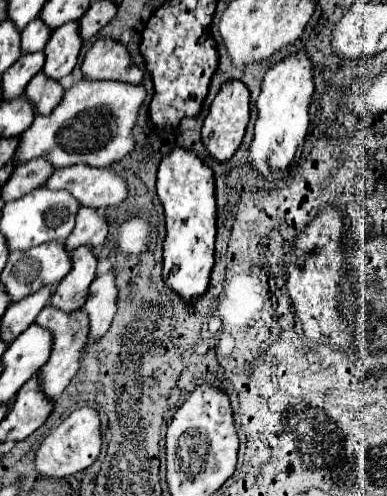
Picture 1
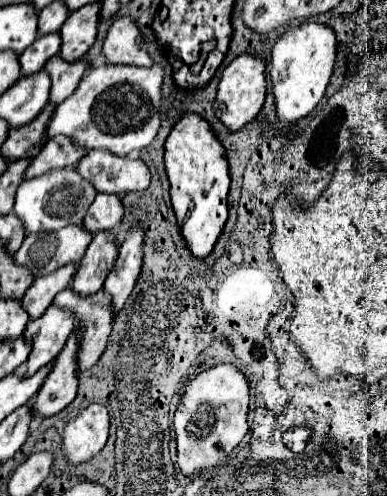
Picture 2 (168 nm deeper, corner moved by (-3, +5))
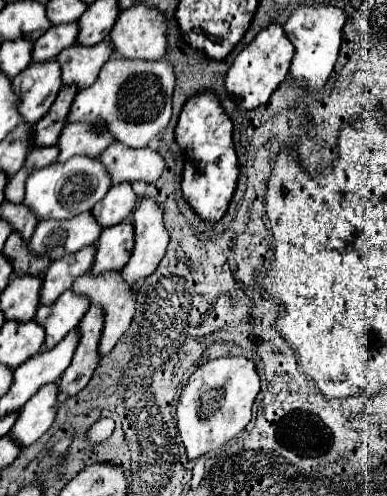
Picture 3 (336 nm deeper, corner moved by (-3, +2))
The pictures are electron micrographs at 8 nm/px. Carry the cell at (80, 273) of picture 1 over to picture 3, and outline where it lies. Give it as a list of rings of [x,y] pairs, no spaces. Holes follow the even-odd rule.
[[[121,222],[117,226],[103,228],[103,234],[97,242],[97,254],[91,274],[121,270],[129,262],[133,246],[135,246],[135,228],[131,222]]]

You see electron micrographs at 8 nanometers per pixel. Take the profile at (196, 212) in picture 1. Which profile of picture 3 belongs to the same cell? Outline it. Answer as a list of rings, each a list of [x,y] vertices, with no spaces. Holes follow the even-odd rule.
[[[213,90],[199,92],[185,102],[175,128],[175,138],[177,144],[187,152],[181,184],[185,200],[191,204],[201,220],[211,224],[219,222],[235,192],[239,164],[233,146],[233,122],[225,114],[219,96]]]

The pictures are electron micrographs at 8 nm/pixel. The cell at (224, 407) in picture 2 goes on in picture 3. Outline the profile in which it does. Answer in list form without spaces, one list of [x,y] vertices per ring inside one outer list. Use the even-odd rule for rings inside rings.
[[[223,356],[199,366],[183,386],[177,406],[177,426],[187,448],[187,458],[195,460],[235,438],[251,420],[251,408],[259,388],[255,362],[245,356]]]

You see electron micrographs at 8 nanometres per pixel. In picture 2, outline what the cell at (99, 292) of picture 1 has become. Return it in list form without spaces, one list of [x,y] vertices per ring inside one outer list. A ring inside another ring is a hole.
[[[135,225],[121,243],[119,257],[103,283],[103,291],[111,295],[111,305],[115,313],[119,313],[121,307],[125,305],[141,271],[141,259],[143,259],[141,245],[143,245],[143,229]]]

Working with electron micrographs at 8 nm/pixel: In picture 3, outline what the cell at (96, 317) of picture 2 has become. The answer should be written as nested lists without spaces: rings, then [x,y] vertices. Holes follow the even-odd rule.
[[[107,272],[107,276],[79,276],[71,288],[75,294],[83,294],[87,296],[93,304],[99,304],[105,310],[105,328],[103,328],[103,336],[99,342],[99,354],[105,356],[113,350],[113,346],[117,344],[117,340],[127,332],[133,314],[135,314],[135,288],[127,286],[127,282],[123,280],[121,272]]]

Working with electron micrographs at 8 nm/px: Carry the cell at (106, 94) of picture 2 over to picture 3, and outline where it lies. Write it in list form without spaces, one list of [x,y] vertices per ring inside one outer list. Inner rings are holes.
[[[113,56],[89,88],[81,88],[73,100],[69,122],[91,122],[109,130],[115,140],[131,148],[151,144],[155,134],[171,120],[171,96],[175,88],[173,66],[167,60],[127,60]]]

